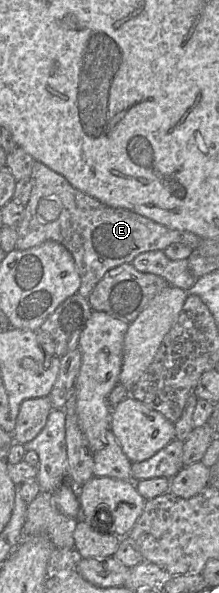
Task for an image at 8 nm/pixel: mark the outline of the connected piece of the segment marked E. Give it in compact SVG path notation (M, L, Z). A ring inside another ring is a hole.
M35 161L31 173L32 191L21 223L17 227L17 250L27 250L47 241L55 241L72 254L81 277L78 293L88 298L105 274L124 263L132 263L139 254L164 250L174 243L196 249L200 237L192 232L159 224L124 208L108 206L73 187L61 174Z

